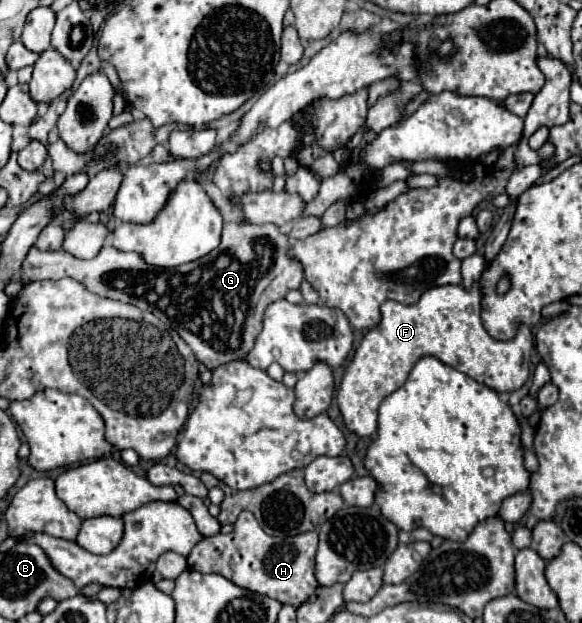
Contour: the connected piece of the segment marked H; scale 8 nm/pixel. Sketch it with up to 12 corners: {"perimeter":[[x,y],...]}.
{"perimeter":[[251,511],[205,537],[191,569],[299,607],[317,533],[267,535]]}

